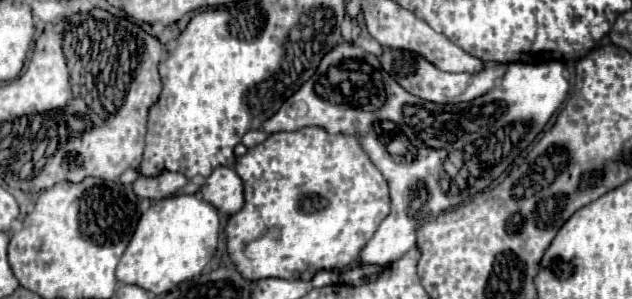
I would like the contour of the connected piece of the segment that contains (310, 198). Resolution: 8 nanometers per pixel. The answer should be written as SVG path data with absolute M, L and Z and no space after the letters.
M302 128L302 130L296 130L296 132L276 132L276 134L270 134L270 138L266 138L266 142L248 148L248 152L236 160L236 172L244 182L244 200L246 202L244 202L244 208L240 212L230 216L224 232L226 232L226 238L228 238L226 240L228 256L234 262L236 270L246 280L262 280L264 276L280 276L284 280L296 280L296 276L300 276L300 280L308 280L308 276L316 276L316 272L320 272L320 268L344 270L352 264L360 264L360 252L364 250L364 244L368 244L368 240L374 236L380 222L390 212L388 184L386 184L384 176L378 172L378 168L370 162L366 152L360 148L360 144L354 136L328 134L322 128Z

